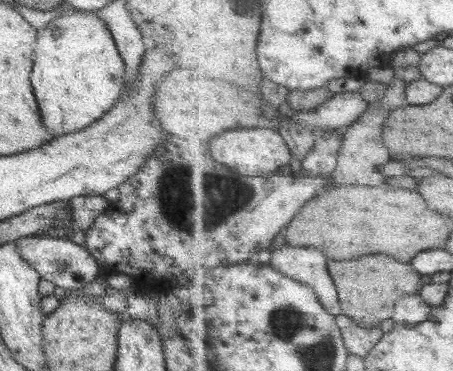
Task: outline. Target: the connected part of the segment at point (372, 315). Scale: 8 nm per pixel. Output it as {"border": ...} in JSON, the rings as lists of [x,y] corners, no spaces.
{"border":[[[369,255],[355,261],[331,261],[331,273],[337,281],[344,313],[353,317],[361,327],[381,327],[383,321],[394,317],[398,301],[407,295],[422,293],[425,287],[423,274],[411,263],[401,263],[391,255]]]}

